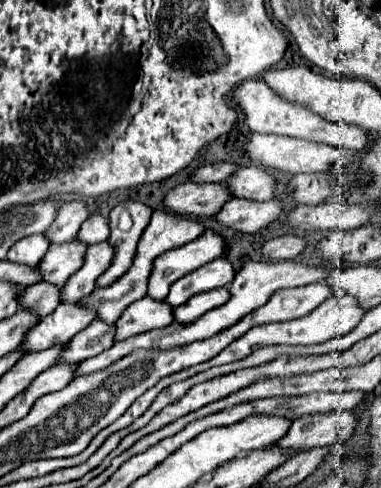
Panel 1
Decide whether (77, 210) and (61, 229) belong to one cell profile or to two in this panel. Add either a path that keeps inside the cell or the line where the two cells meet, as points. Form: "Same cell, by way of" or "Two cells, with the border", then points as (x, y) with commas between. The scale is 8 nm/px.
Same cell, by way of (68, 228)

